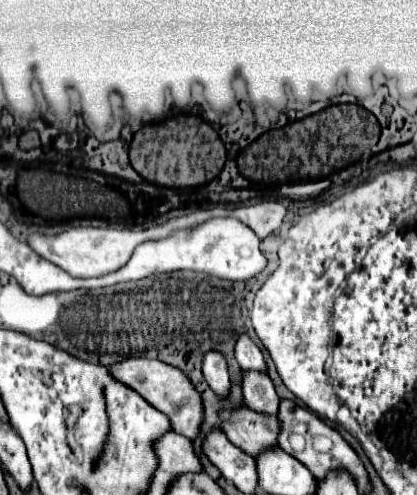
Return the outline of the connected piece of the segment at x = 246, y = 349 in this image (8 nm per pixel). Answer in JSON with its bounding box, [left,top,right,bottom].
[236,335,268,373]

